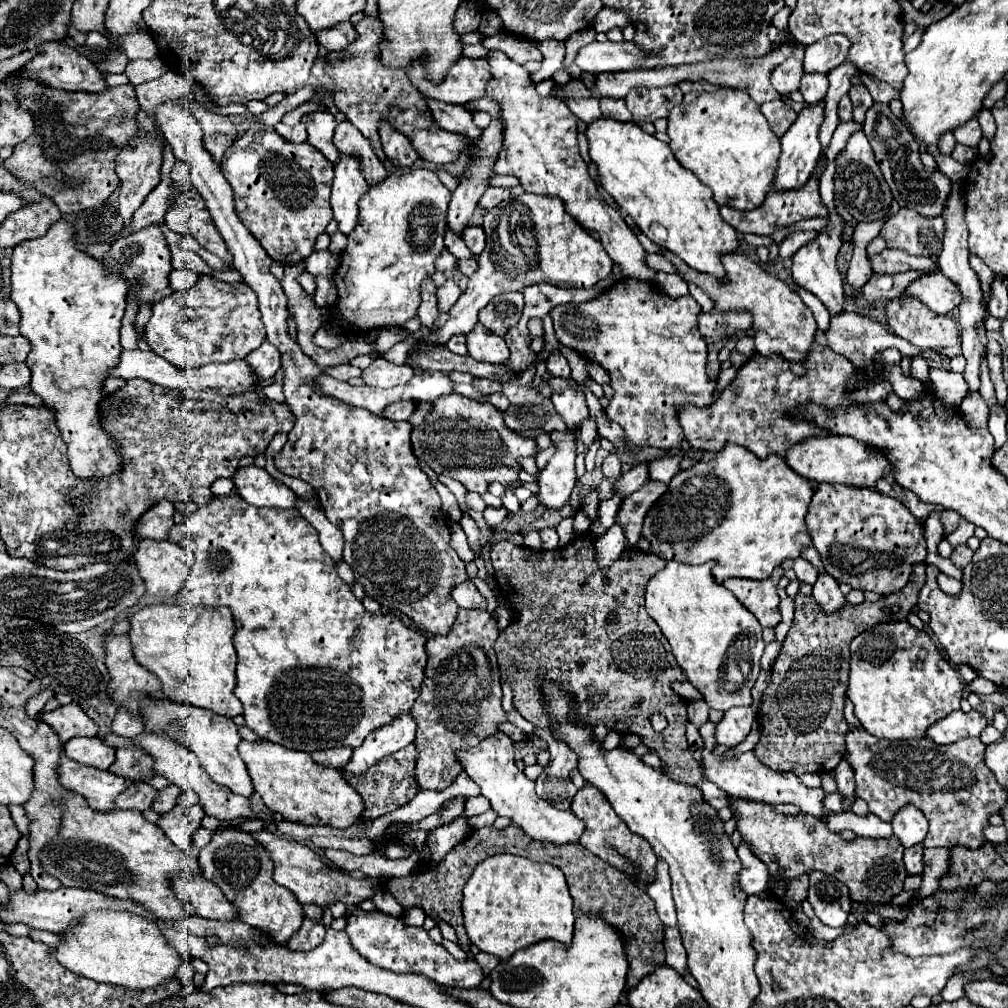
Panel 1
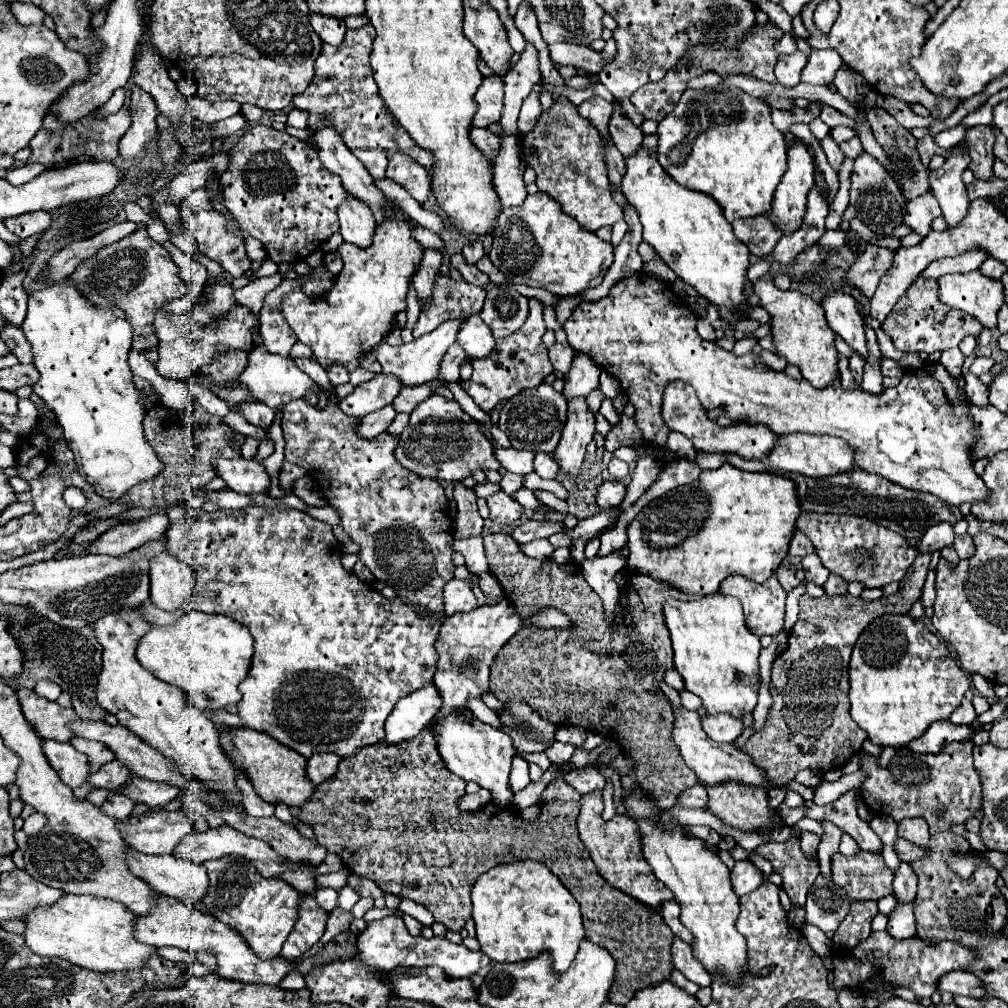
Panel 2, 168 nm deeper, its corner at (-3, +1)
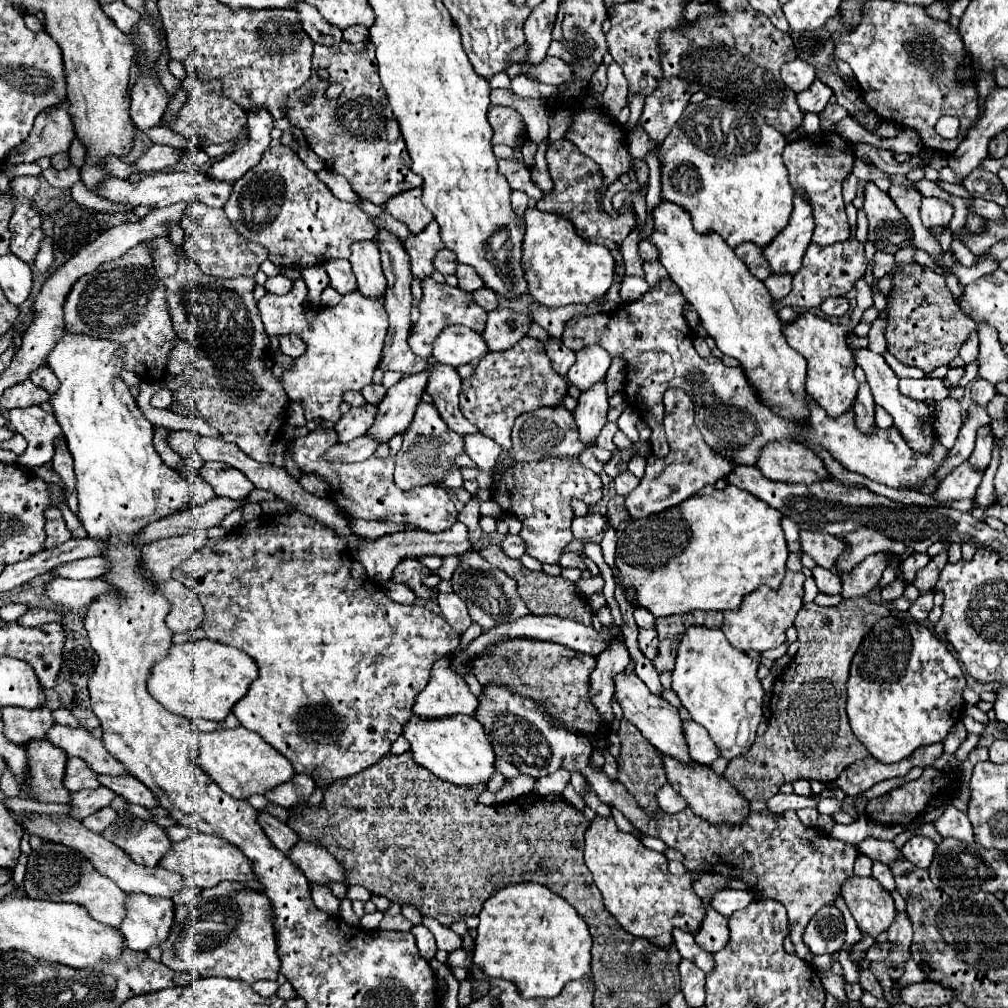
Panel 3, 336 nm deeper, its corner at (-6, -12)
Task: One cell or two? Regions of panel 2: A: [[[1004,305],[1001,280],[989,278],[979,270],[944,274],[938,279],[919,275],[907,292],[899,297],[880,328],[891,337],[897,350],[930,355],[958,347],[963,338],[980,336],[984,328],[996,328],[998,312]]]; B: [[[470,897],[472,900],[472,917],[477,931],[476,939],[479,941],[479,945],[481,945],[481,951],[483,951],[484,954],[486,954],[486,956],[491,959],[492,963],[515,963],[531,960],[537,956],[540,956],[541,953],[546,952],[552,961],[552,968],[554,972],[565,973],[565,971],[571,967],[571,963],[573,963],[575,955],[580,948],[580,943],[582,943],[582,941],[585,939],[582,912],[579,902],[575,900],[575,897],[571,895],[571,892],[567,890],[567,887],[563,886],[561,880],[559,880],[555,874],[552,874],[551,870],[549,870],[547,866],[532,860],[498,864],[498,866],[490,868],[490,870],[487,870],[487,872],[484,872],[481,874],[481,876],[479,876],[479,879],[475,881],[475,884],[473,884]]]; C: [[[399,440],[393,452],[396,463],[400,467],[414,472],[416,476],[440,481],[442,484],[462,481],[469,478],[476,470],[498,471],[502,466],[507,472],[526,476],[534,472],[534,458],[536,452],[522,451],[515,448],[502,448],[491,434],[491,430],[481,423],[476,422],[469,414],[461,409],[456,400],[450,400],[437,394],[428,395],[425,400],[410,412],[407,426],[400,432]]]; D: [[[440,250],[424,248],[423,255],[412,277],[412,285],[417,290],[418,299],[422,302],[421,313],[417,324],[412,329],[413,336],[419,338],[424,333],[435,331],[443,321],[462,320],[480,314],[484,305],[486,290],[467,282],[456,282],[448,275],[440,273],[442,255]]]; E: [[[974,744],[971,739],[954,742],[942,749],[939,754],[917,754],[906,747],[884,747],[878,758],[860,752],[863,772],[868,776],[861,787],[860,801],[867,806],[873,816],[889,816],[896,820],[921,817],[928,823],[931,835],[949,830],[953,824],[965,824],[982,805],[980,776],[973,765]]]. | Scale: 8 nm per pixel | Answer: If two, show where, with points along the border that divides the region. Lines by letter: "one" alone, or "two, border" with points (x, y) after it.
A: two, border (938, 279), (938, 296), (947, 305), (972, 315), (984, 327)
B: one
C: two, border (477, 422), (478, 429), (491, 443), (494, 458), (501, 466)
D: two, border (440, 273), (434, 279), (431, 292), (423, 302)
E: one

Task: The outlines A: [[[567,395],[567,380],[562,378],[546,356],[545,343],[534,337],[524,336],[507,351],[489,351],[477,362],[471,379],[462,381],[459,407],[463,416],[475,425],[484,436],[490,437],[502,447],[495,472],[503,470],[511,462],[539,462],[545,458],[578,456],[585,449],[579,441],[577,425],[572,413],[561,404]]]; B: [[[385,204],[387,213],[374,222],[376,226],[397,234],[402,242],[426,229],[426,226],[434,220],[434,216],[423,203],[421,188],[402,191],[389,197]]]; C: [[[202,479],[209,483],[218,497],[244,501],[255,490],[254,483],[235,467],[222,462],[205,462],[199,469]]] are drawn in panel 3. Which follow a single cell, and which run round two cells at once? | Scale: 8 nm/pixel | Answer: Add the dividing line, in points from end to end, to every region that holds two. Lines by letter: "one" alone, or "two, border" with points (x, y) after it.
A: two, border (561, 404), (542, 405), (534, 410), (522, 412), (512, 423), (510, 447), (503, 450)
B: two, border (387, 213), (399, 220), (414, 234)
C: one

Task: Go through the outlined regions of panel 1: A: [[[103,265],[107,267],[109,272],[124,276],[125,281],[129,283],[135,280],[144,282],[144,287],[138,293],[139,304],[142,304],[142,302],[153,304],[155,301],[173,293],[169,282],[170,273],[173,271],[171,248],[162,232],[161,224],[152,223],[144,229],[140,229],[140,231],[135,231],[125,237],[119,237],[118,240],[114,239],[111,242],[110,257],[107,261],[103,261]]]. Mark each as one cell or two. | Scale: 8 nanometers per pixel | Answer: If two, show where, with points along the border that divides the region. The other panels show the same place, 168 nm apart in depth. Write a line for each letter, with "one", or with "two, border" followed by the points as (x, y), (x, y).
A: one

